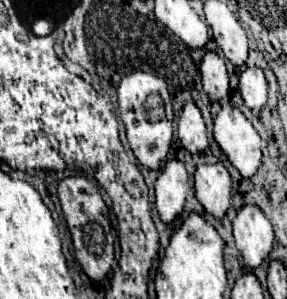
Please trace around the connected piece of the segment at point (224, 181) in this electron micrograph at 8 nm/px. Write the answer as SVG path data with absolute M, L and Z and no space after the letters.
M222 163L198 165L194 181L196 181L196 197L202 203L202 207L214 217L224 217L230 207L230 189L232 189L228 169Z

